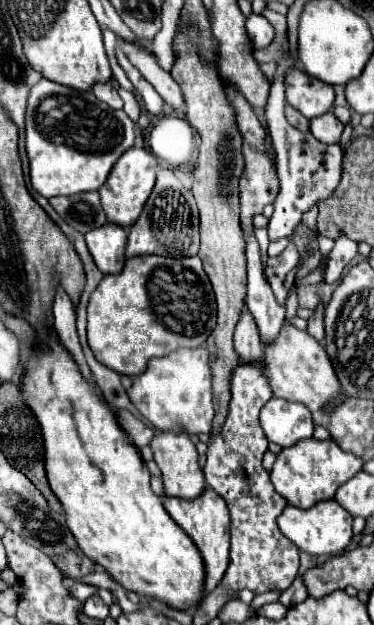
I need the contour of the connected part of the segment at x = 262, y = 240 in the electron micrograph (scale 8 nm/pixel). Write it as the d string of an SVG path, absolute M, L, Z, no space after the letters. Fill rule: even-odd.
M255 227L255 237L257 238L259 246L261 248L262 264L263 264L263 269L265 270L268 258L267 248L269 246L267 228Z

